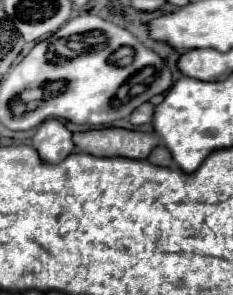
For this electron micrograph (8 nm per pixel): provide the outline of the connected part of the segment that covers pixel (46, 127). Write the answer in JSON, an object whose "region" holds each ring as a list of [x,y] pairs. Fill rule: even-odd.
{"region":[[[58,119],[44,121],[32,137],[32,147],[44,163],[60,163],[74,151],[72,133]]]}

